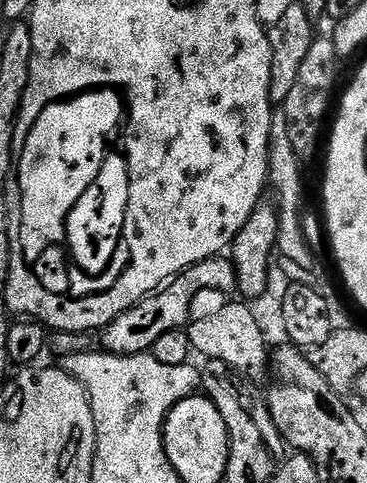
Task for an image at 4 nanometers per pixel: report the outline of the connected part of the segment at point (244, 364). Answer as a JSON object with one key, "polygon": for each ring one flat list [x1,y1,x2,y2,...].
{"polygon":[[231,301,228,305,223,305,220,309,215,309,212,313,207,313,204,317,196,316,194,320,186,326,185,332,190,341,190,348,197,354,205,353,205,357,212,361,222,361,228,369,234,369,236,374,244,375,248,373,251,377,259,377,266,374,269,369,269,349,267,353,267,341,263,338,263,329,259,326,257,318,251,314,251,309,247,305,238,305]]}

